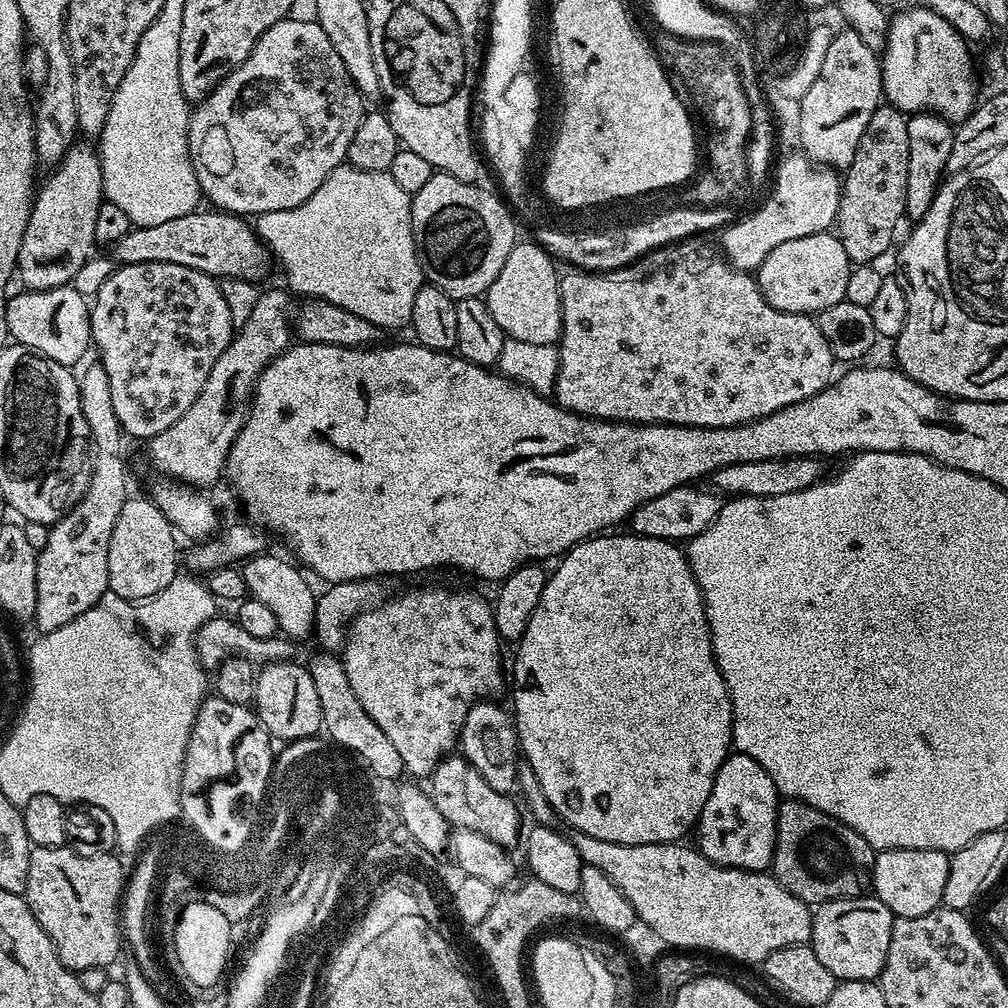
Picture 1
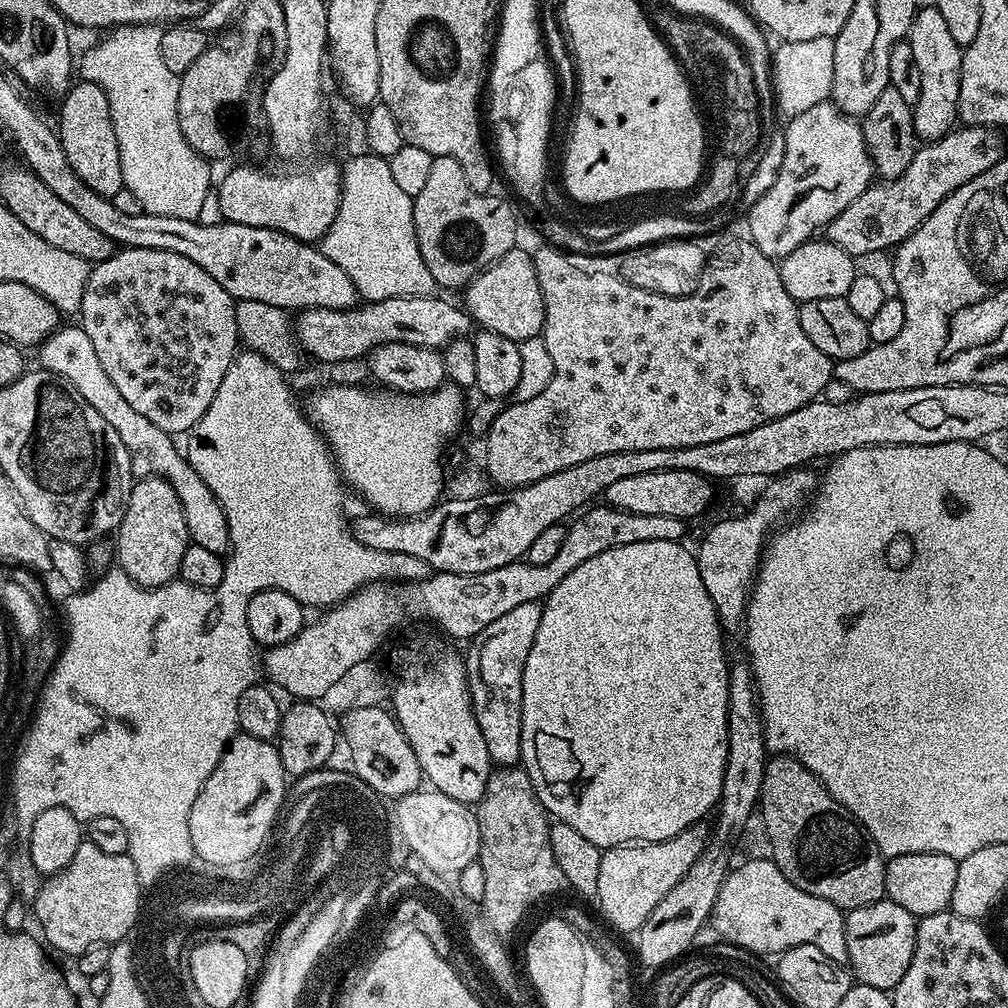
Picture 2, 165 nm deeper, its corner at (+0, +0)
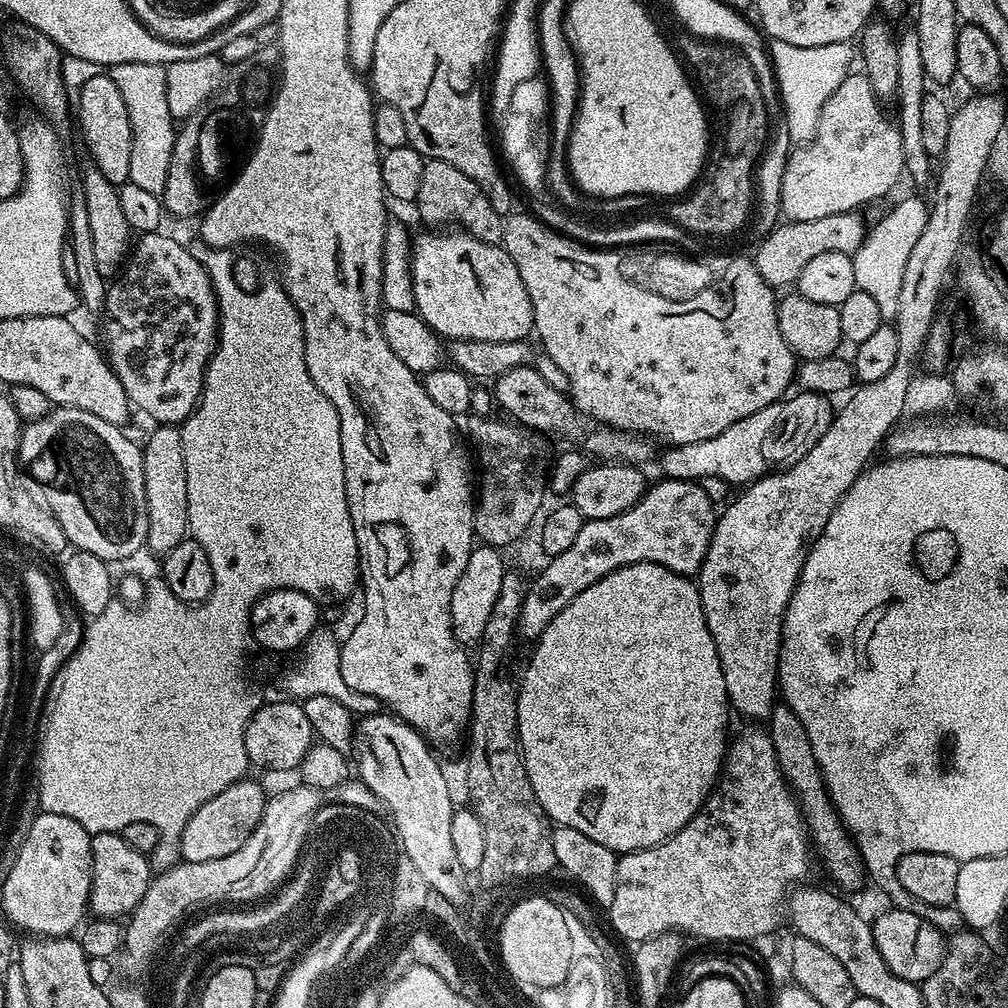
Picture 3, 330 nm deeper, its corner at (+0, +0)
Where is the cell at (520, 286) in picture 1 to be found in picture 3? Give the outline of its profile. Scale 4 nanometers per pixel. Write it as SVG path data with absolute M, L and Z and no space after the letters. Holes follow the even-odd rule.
M424 230L428 232L420 232L411 237L410 240L410 279L412 282L412 297L414 298L415 313L421 316L428 325L432 327L433 332L445 341L453 340L481 340L482 342L514 342L515 340L524 340L527 332L533 331L532 323L532 303L530 302L530 294L526 294L526 286L522 286L522 274L518 274L518 266L514 266L514 258L510 258L510 254L500 244L487 244L478 238L469 236L463 230L454 230L452 234L448 234L446 230Z

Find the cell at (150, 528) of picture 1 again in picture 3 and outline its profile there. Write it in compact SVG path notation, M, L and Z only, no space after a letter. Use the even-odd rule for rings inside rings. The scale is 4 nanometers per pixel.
M175 424L153 427L148 441L143 441L146 510L148 511L147 551L167 554L189 535L188 503L186 502L186 458L182 454L182 434Z

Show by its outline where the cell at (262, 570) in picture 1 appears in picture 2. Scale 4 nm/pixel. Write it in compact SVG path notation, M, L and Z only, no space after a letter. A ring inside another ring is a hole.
M61 327L39 345L38 352L39 367L43 371L56 372L63 380L70 382L70 386L74 386L74 390L78 390L78 394L82 394L82 398L90 402L90 406L94 406L94 410L98 410L98 414L102 414L102 418L110 422L110 426L114 426L118 438L122 438L122 443L126 446L126 454L130 454L133 477L157 476L168 483L174 494L178 494L178 502L182 502L186 518L189 541L198 546L206 546L206 550L217 554L227 553L228 527L220 503L188 464L185 453L181 449L180 452L176 449L176 444L172 441L175 439L169 433L158 430L154 422L147 420L143 414L138 414L138 410L133 410L130 402L122 398L114 382L110 382L106 370L102 370L102 362L98 362L98 353L94 351L94 346L83 328Z

